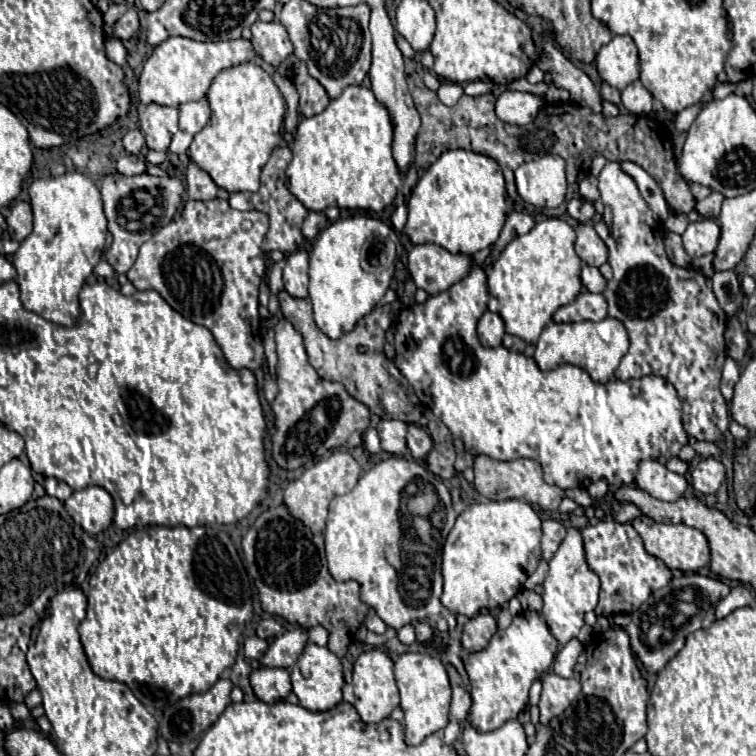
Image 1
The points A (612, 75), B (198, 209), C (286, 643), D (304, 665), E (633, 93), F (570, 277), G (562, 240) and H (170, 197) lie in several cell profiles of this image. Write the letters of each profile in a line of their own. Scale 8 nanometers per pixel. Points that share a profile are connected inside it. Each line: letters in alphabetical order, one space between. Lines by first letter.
A
B
C
D
E
F G
H

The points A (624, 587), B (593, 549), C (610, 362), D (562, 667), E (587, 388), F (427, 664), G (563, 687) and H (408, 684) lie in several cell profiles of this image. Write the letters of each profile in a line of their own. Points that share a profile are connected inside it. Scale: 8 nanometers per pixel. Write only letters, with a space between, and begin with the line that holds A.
A B
C
D
E
F H
G

